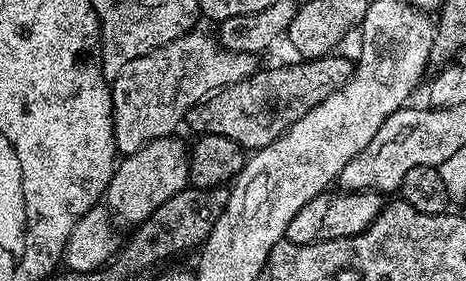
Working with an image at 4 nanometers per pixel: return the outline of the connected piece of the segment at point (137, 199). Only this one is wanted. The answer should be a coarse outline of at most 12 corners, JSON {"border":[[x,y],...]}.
{"border":[[171,135],[117,162],[104,194],[142,222],[190,185],[188,145]]}

